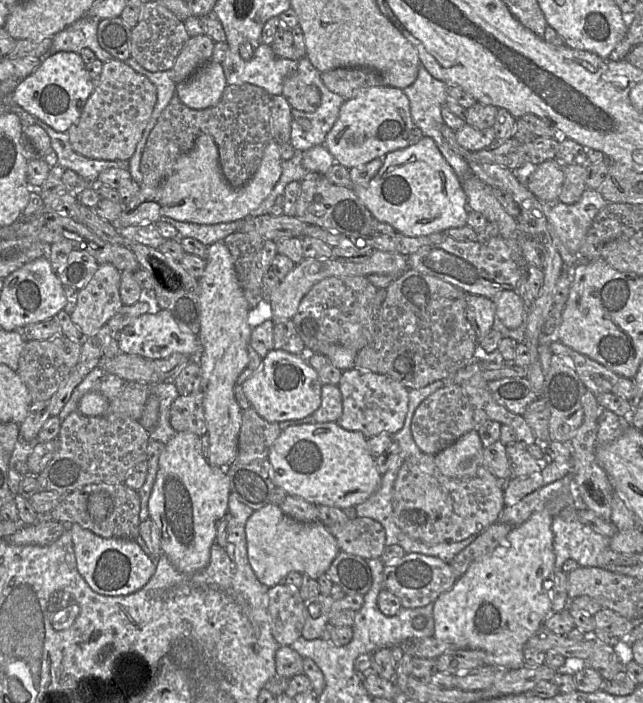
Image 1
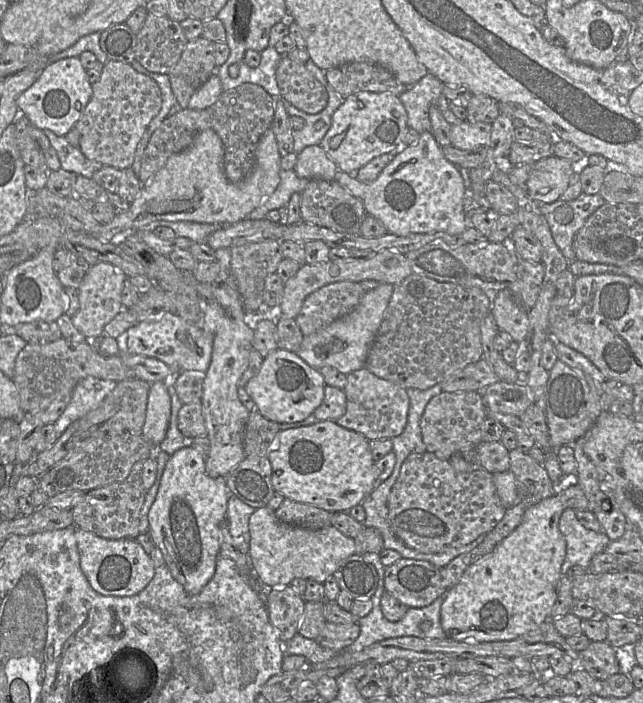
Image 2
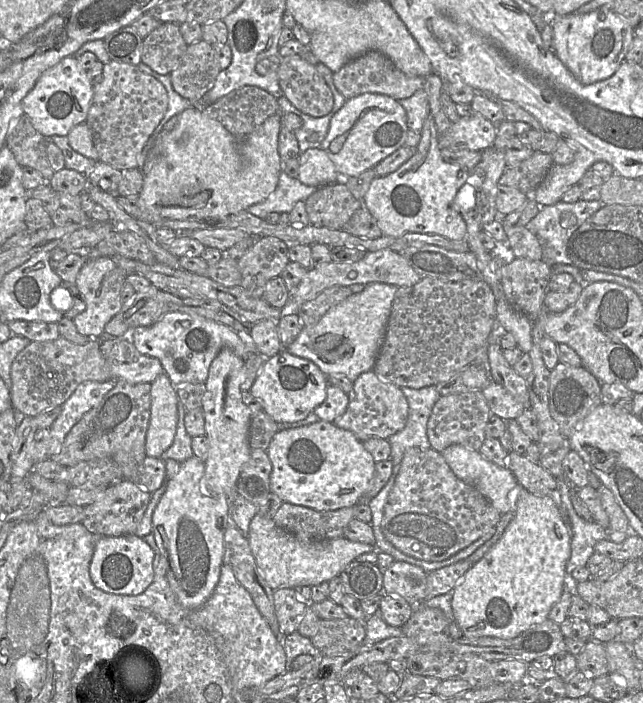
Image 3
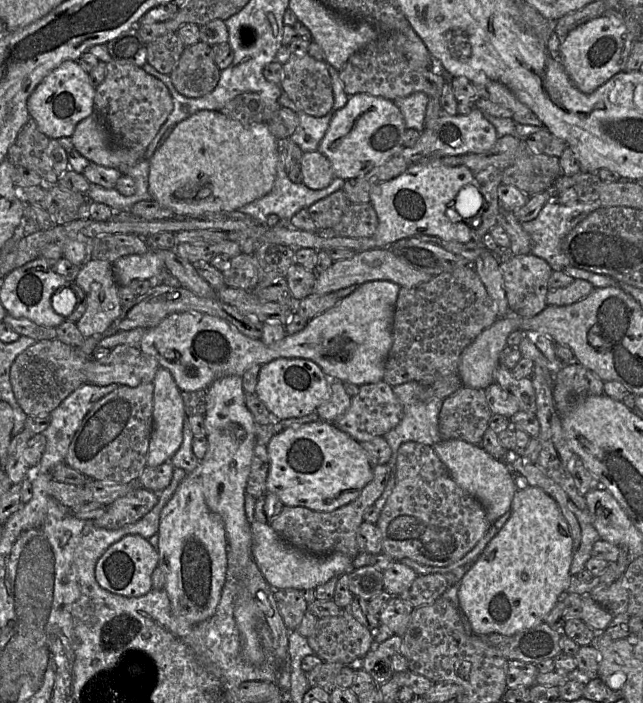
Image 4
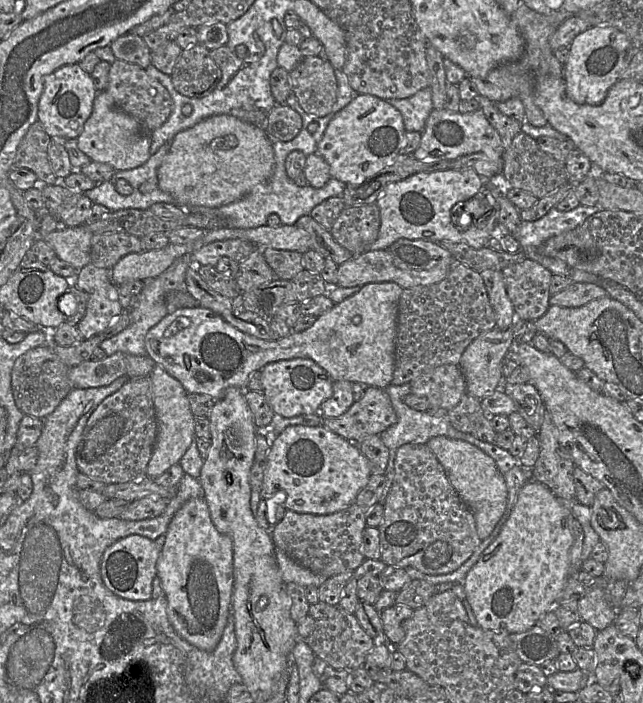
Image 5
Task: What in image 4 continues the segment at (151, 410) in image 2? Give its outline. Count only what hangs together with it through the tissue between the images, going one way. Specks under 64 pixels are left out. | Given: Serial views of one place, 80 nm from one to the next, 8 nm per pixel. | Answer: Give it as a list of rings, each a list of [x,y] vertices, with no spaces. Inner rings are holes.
[[[159,367],[154,380],[153,390],[153,428],[149,442],[147,466],[156,467],[169,462],[180,448],[183,441],[183,424],[186,419],[183,399],[174,378],[170,372]]]

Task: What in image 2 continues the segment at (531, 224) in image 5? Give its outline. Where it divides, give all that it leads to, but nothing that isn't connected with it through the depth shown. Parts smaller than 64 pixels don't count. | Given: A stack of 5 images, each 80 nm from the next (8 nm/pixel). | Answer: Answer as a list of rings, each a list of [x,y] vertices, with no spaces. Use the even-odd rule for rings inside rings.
[[[582,192],[578,198],[571,201],[557,200],[550,204],[537,203],[549,225],[556,245],[569,262],[573,261],[576,259],[573,249],[574,237],[587,219],[605,204],[605,200],[599,193],[589,195]]]

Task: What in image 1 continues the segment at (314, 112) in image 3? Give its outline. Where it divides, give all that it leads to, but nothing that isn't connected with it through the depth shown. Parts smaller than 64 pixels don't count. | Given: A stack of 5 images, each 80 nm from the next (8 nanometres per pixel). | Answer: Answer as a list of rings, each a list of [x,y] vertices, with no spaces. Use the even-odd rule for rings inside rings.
[[[298,72],[287,76],[283,81],[282,95],[294,109],[314,112],[321,103],[321,94],[314,85],[303,82]]]

